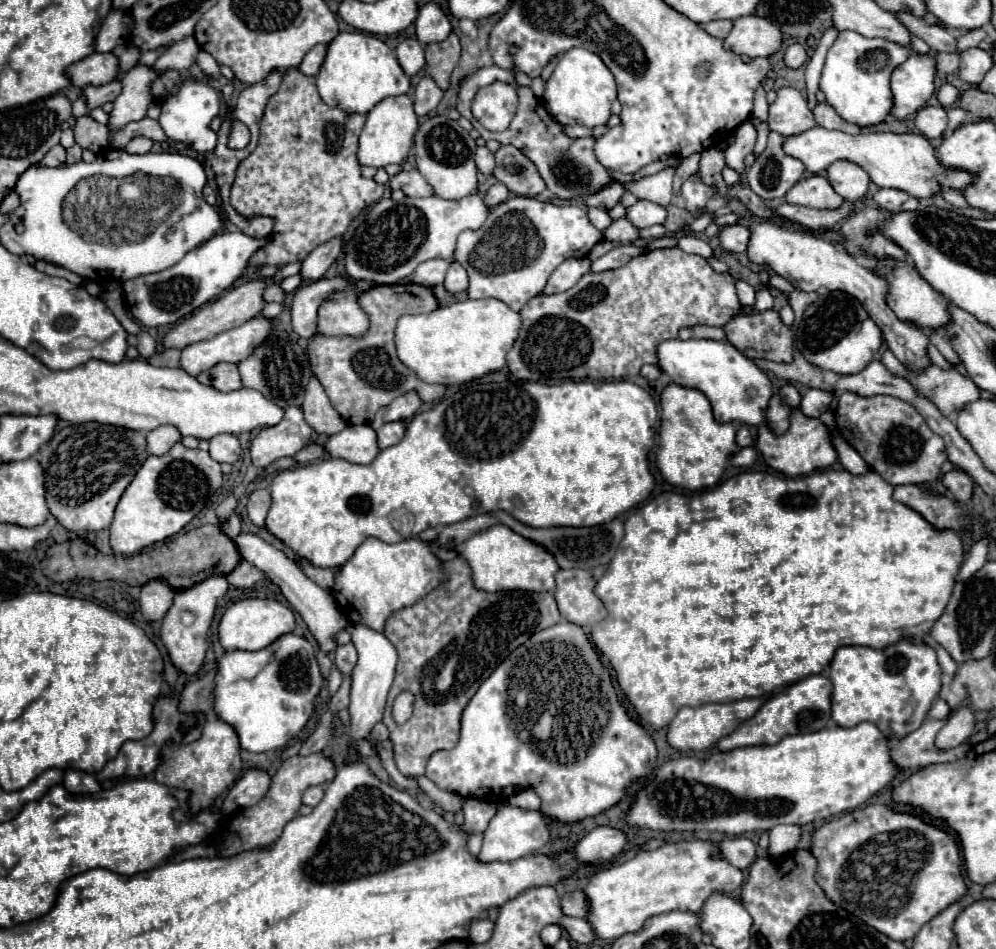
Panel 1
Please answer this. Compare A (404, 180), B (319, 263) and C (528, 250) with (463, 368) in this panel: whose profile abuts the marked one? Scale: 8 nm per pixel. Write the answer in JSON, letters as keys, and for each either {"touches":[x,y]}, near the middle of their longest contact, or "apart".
{"A":"apart","B":"apart","C":{"touches":[496,299]}}

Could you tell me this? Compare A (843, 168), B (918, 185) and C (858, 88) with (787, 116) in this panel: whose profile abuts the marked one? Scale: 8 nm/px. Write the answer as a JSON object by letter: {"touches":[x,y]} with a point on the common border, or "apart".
{"A":"apart","B":{"touches":[801,132]},"C":"apart"}

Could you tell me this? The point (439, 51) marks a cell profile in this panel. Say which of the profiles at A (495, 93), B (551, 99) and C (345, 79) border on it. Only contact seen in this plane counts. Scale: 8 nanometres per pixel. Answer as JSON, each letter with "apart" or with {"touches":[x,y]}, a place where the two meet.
{"A":"apart","B":"apart","C":"apart"}

